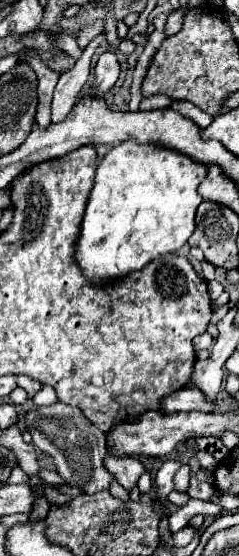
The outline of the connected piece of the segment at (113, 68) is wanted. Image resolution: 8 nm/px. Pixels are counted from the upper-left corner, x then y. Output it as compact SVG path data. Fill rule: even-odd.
M104 51L94 67L94 91L96 95L106 95L120 75L120 65L114 53Z

